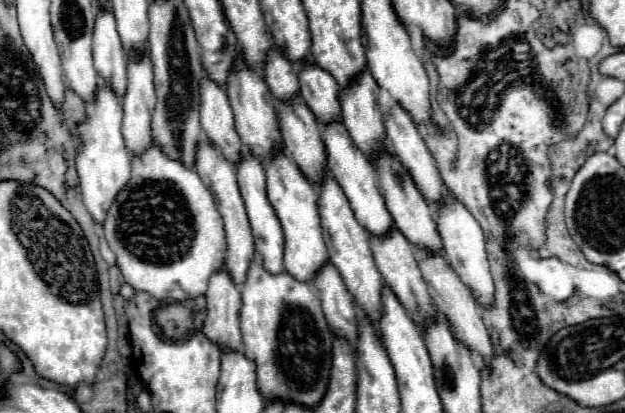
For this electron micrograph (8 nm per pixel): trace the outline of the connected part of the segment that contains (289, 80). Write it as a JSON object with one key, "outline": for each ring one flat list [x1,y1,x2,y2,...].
{"outline":[[272,48,272,52,268,54,264,78,270,92,280,102,292,100,298,94,298,70,294,70,292,62,284,58,278,48]]}

